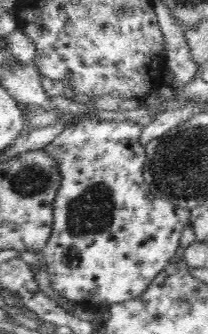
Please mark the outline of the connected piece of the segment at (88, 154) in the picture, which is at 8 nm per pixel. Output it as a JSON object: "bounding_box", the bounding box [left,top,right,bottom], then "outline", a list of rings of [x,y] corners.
{"bounding_box":[42,119,190,305],"outline":[[[81,119],[76,124],[63,129],[55,139],[44,147],[47,154],[51,154],[57,160],[57,171],[61,172],[61,187],[57,191],[53,205],[53,229],[48,242],[42,249],[43,261],[47,266],[46,271],[50,278],[50,284],[60,295],[66,297],[71,302],[87,305],[111,305],[113,303],[123,303],[131,299],[137,299],[145,289],[149,287],[153,278],[167,267],[169,261],[175,257],[179,247],[179,239],[183,229],[190,223],[190,212],[181,210],[173,205],[169,200],[157,197],[150,191],[144,178],[144,161],[146,160],[146,151],[139,141],[142,130],[141,124],[130,120],[122,121],[97,121],[93,119]]]}

